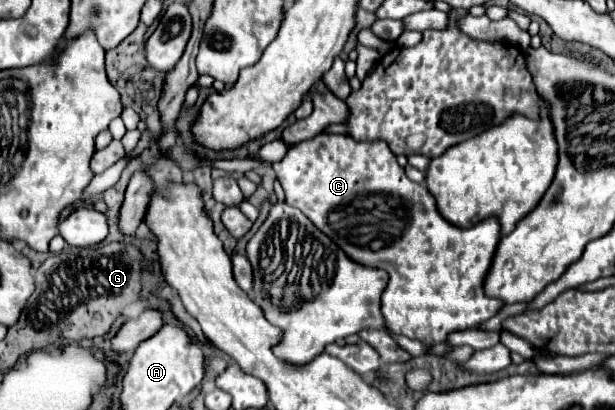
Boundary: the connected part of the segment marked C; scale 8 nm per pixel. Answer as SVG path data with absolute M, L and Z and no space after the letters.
M318 134L312 140L292 146L280 162L272 164L272 168L284 188L286 204L296 206L306 214L318 230L346 252L350 260L388 272L390 280L380 296L380 310L384 326L392 334L408 336L432 346L446 342L452 332L478 328L502 308L502 302L486 298L482 292L484 276L500 240L498 220L486 218L466 230L448 224L438 214L434 196L428 188L408 180L404 168L396 162L396 156L384 140L358 142L344 134Z

